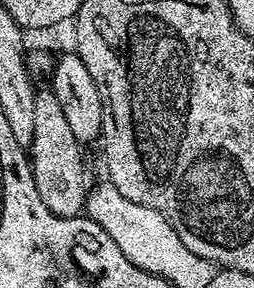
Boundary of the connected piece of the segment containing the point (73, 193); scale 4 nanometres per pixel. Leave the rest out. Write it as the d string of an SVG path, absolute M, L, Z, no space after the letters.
M41 88L34 99L34 139L30 146L30 164L34 187L38 187L38 195L42 195L42 203L46 203L46 207L59 217L79 217L86 209L90 189L87 184L84 186L84 157L80 154L80 149L82 143L74 139L74 131L66 119L66 114L62 112L58 99L52 94L51 88Z

